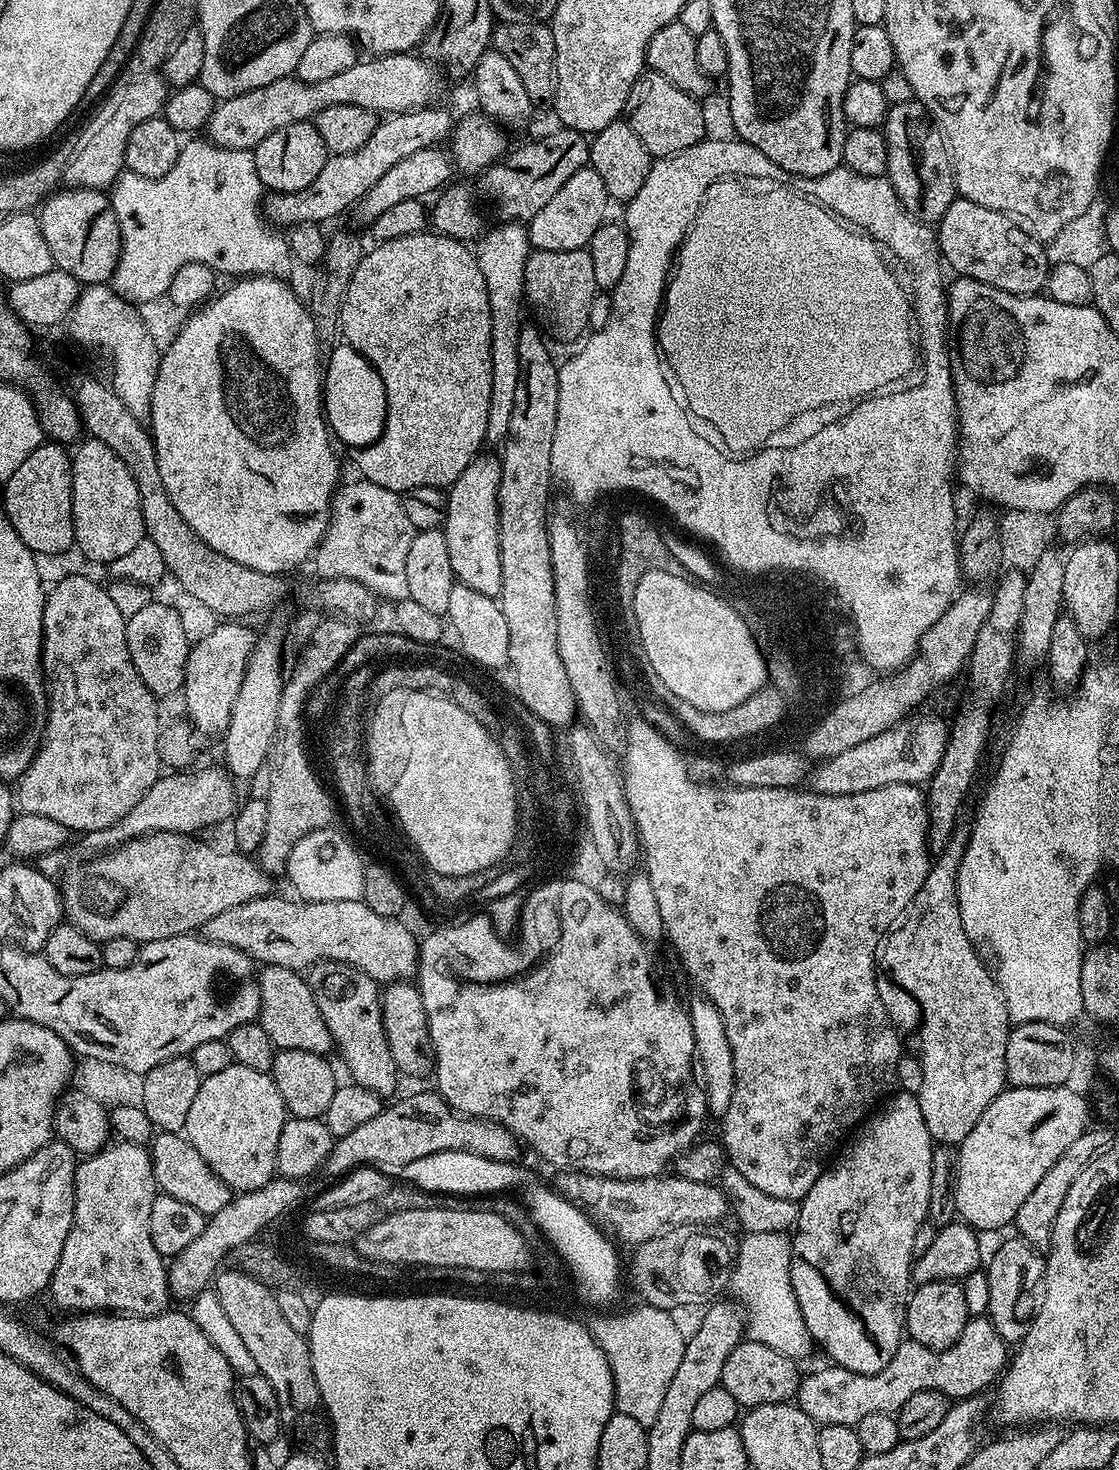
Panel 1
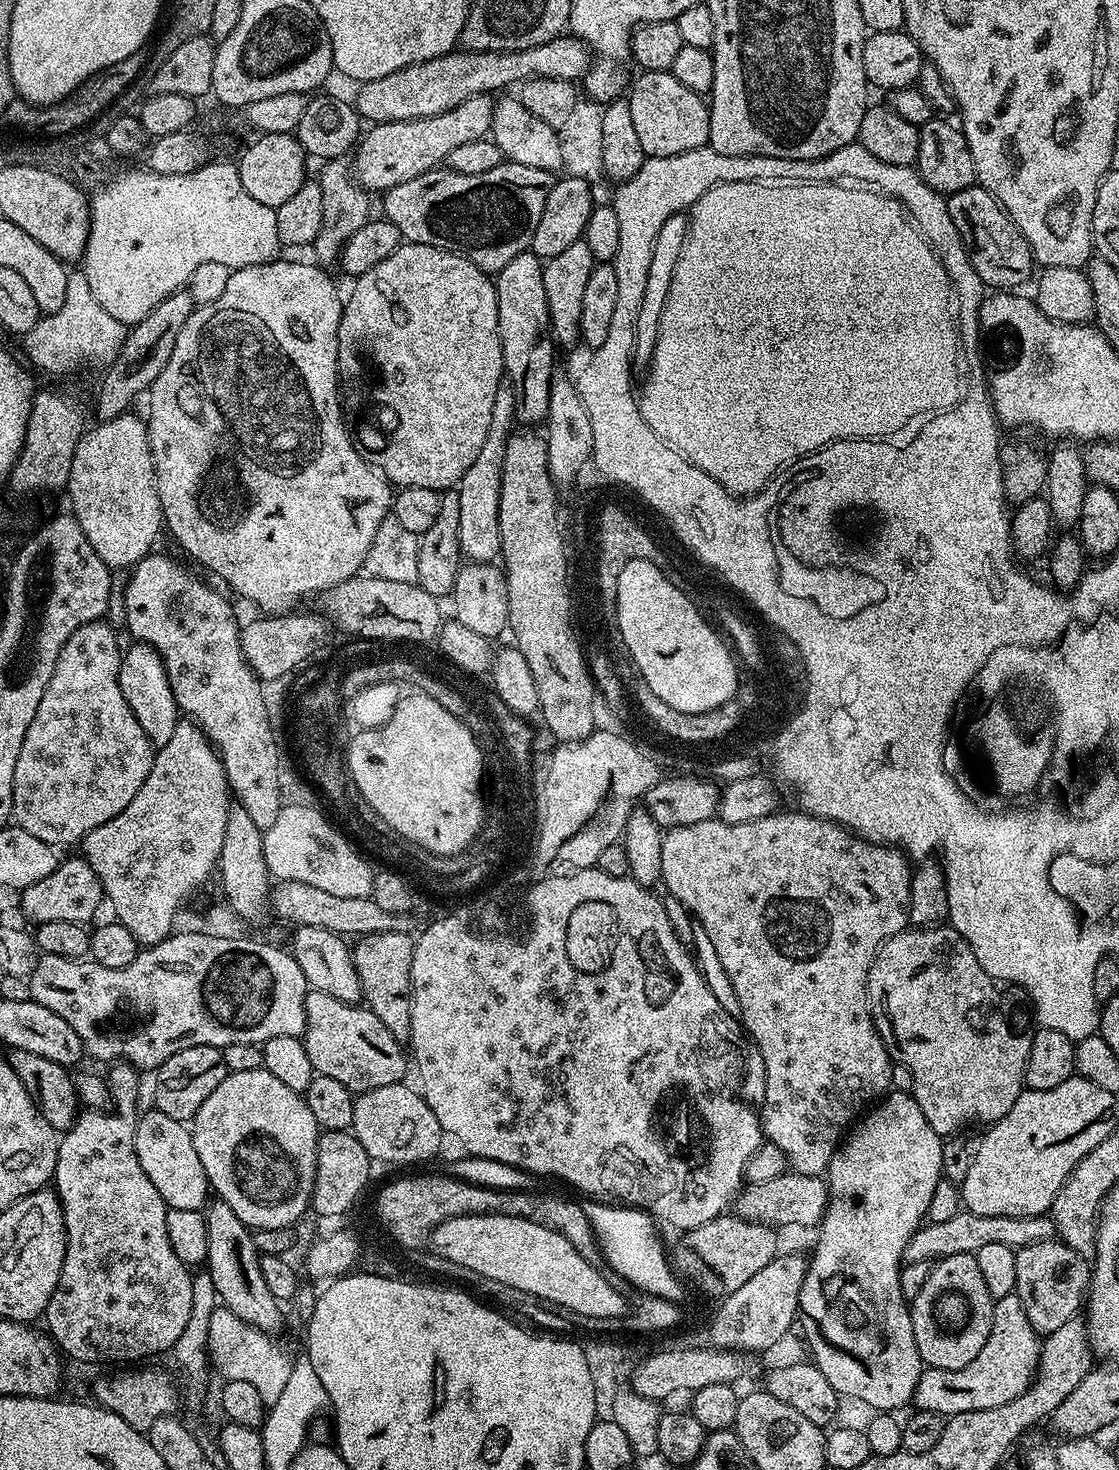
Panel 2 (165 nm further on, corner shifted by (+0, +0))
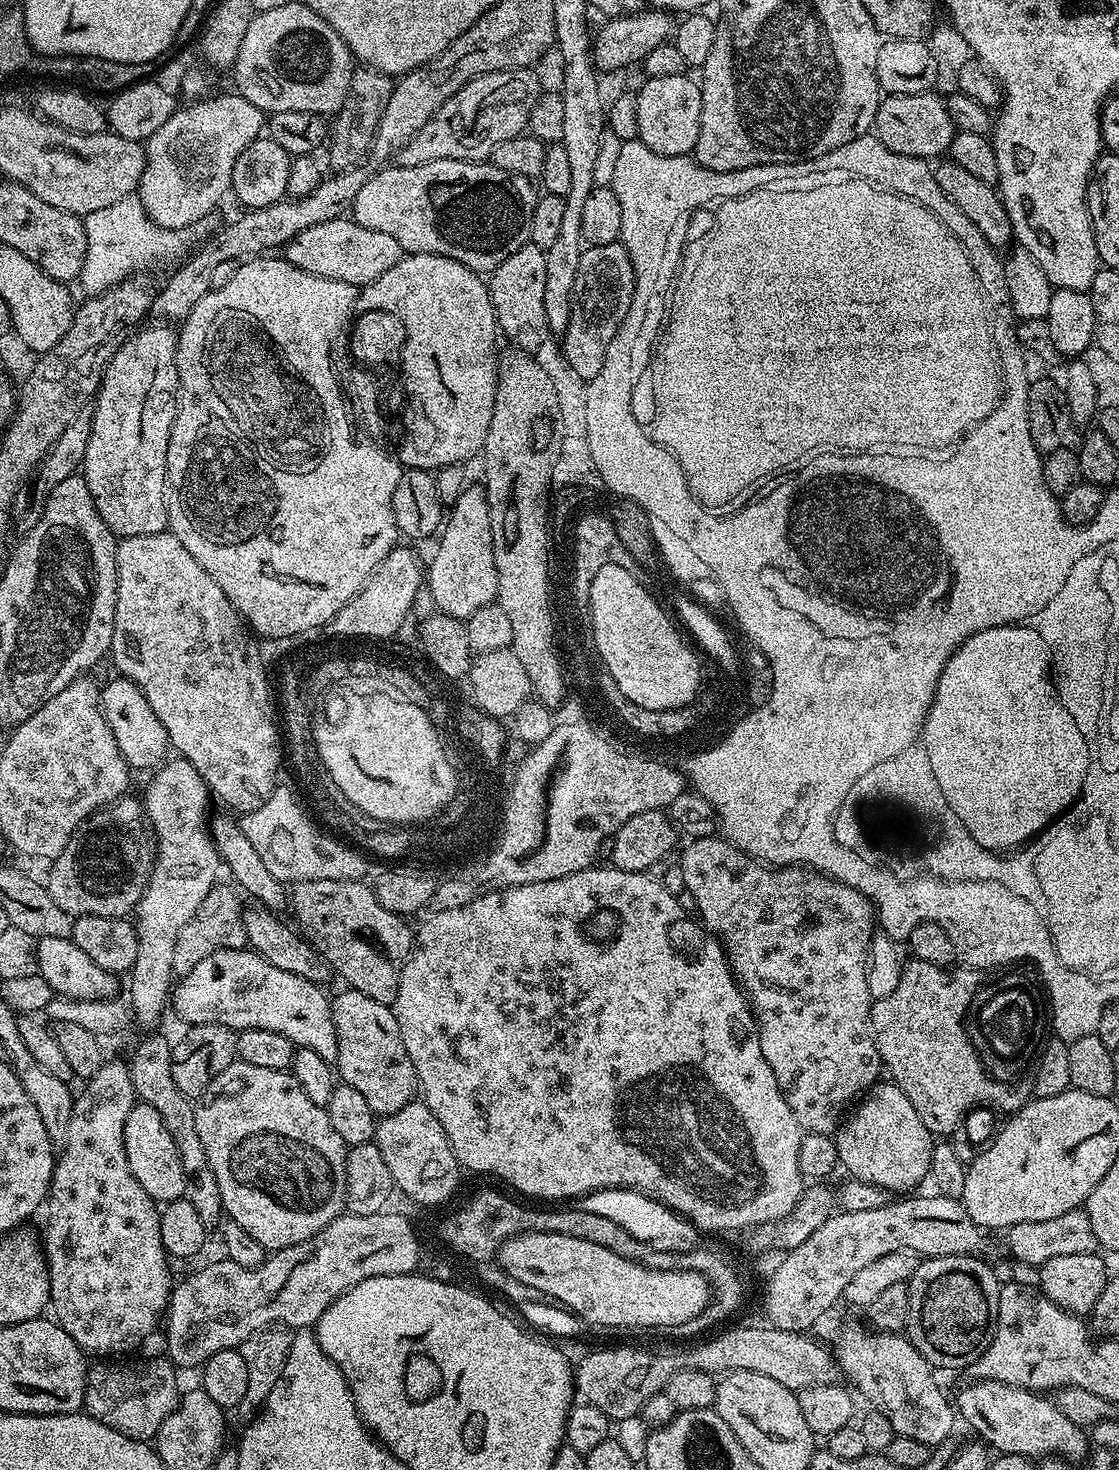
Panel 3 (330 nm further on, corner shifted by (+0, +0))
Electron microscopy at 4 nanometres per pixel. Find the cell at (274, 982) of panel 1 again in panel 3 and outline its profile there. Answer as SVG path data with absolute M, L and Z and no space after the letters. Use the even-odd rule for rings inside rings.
M348 988L343 991L331 1001L334 1030L338 1034L335 1071L343 1083L362 1093L362 1098L366 1098L377 1118L389 1116L417 1099L420 1086L414 1062L410 1062L410 1054L406 1054L406 1046L398 1030L396 1013L389 1005L374 1002L374 998L358 990Z

